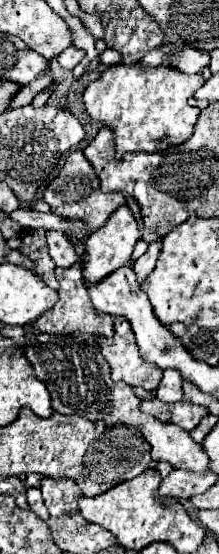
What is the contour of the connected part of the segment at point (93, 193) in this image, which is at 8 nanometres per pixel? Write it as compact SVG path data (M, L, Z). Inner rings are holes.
M74 150L68 154L58 178L46 188L44 200L50 204L52 214L62 216L62 218L80 218L80 220L88 222L90 232L98 230L118 206L126 204L126 198L120 192L106 194L100 190L100 180L96 176L94 168L90 166L90 162L84 158L82 150Z

